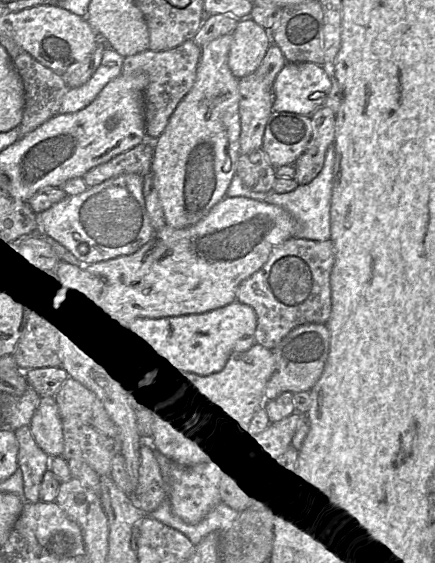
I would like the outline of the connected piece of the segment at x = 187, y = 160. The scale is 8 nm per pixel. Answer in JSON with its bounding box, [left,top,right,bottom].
[151,34,240,229]

